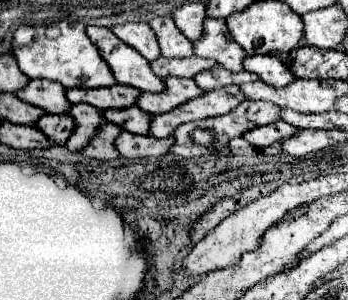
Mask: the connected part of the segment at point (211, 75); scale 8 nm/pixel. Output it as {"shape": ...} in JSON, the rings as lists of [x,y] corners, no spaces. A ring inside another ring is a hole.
{"shape":[[[217,66],[215,70],[205,70],[205,74],[199,74],[199,78],[195,78],[197,86],[203,86],[203,90],[215,90],[215,88],[221,88],[221,86],[241,86],[245,82],[255,82],[259,80],[257,74],[251,74],[251,72],[229,72],[221,66]]]}

